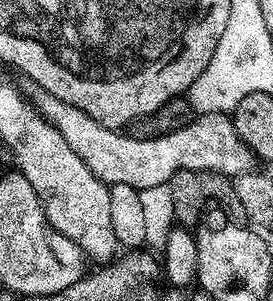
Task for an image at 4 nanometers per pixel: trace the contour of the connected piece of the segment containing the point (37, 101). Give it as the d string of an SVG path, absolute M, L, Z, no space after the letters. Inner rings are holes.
M30 82L26 86L25 95L38 113L58 131L68 146L72 146L72 150L76 150L76 154L80 154L80 162L84 162L84 166L88 166L88 170L92 170L92 174L96 174L96 178L108 186L119 184L145 190L169 184L180 170L208 170L233 178L244 174L251 167L251 148L234 129L233 119L221 111L195 115L188 126L172 134L140 140L133 134L122 136L126 134L105 128L84 114L84 110L56 98L38 83Z

